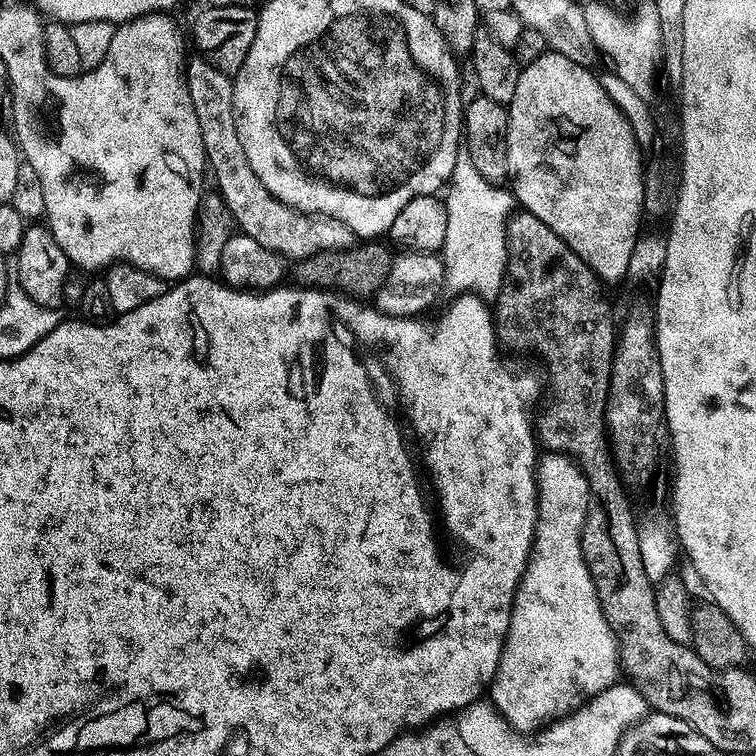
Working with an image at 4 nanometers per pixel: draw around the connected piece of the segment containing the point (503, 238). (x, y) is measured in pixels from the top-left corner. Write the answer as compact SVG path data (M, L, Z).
M461 150L458 154L452 177L446 185L447 192L448 196L443 197L446 206L446 242L442 249L445 285L453 288L456 294L475 292L485 302L495 301L508 274L508 221L514 216L514 197L507 187L492 184L478 174L467 150Z

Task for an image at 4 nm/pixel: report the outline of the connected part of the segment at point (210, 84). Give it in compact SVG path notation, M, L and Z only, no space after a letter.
M189 59L185 63L184 78L188 81L190 102L194 102L194 114L198 114L198 126L202 126L202 146L211 179L212 176L216 179L217 185L215 187L225 200L226 206L229 207L230 214L235 220L235 227L243 235L254 238L254 242L258 242L258 246L266 246L266 250L274 250L279 256L292 262L295 260L304 262L307 261L310 254L322 254L326 250L349 248L351 244L357 243L358 238L350 230L350 226L346 226L346 222L338 222L338 218L330 218L326 214L318 214L317 212L299 212L298 209L291 208L286 202L282 202L273 189L266 187L261 182L258 174L250 166L242 142L238 142L236 119L234 119L233 77L222 74L208 60L195 59Z

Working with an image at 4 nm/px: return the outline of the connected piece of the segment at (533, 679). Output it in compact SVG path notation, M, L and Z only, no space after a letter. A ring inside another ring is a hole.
M548 452L541 455L538 460L538 495L540 497L540 517L536 523L536 537L532 543L532 553L528 559L528 565L524 571L524 577L520 579L520 585L516 591L516 597L512 603L510 614L510 630L506 634L506 642L502 650L502 658L498 662L496 676L492 679L490 689L490 703L496 709L501 720L513 733L536 734L557 721L562 716L568 716L578 711L590 698L594 698L602 690L614 686L621 679L620 647L616 641L614 630L610 622L606 622L606 614L602 614L602 606L598 602L598 590L594 590L594 578L590 578L590 570L586 566L586 558L582 554L582 530L588 517L590 507L590 480L585 469L573 457L563 456L561 452Z

